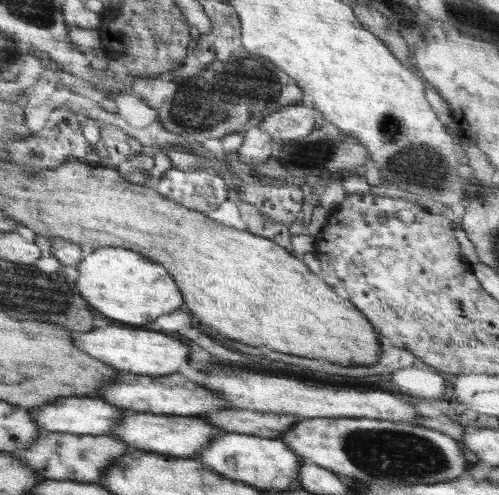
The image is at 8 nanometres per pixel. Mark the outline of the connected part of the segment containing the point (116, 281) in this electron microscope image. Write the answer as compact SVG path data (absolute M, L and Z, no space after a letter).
M101 248L97 252L86 252L77 264L79 282L75 286L81 296L97 312L107 318L127 322L127 324L147 324L163 314L171 314L183 304L183 296L173 282L171 274L164 265L145 258L127 248Z

